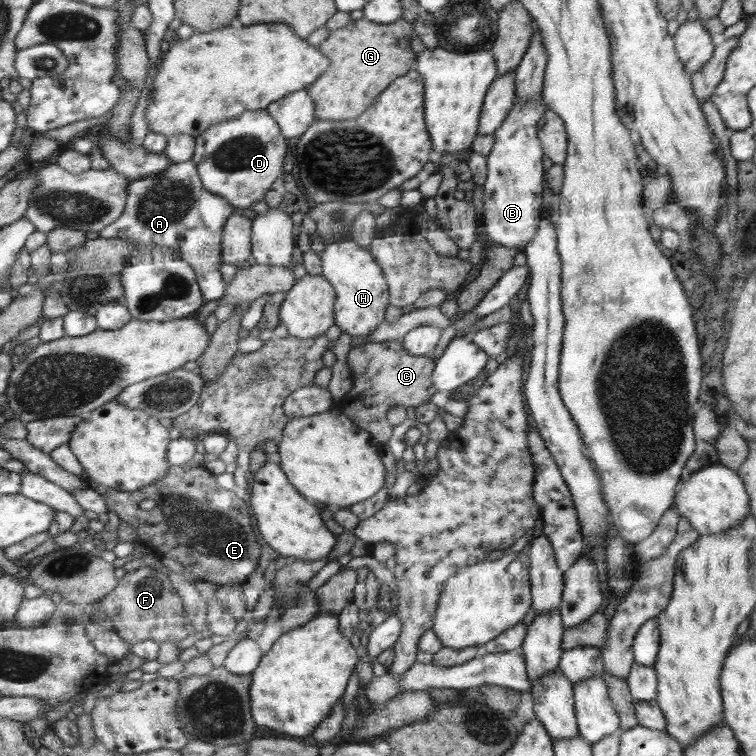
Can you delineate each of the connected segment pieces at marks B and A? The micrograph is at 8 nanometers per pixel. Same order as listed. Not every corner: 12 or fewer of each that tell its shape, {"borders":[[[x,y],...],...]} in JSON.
{"borders":[[[515,102],[486,157],[483,226],[524,247],[540,227],[546,106]],[[193,160],[134,180],[101,230],[166,245],[193,265],[209,303],[227,290],[222,233],[234,206]]]}

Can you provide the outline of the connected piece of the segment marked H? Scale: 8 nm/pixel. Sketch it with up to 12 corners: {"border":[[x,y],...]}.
{"border":[[325,245],[337,324],[365,338],[385,321],[389,284],[369,248]]}

